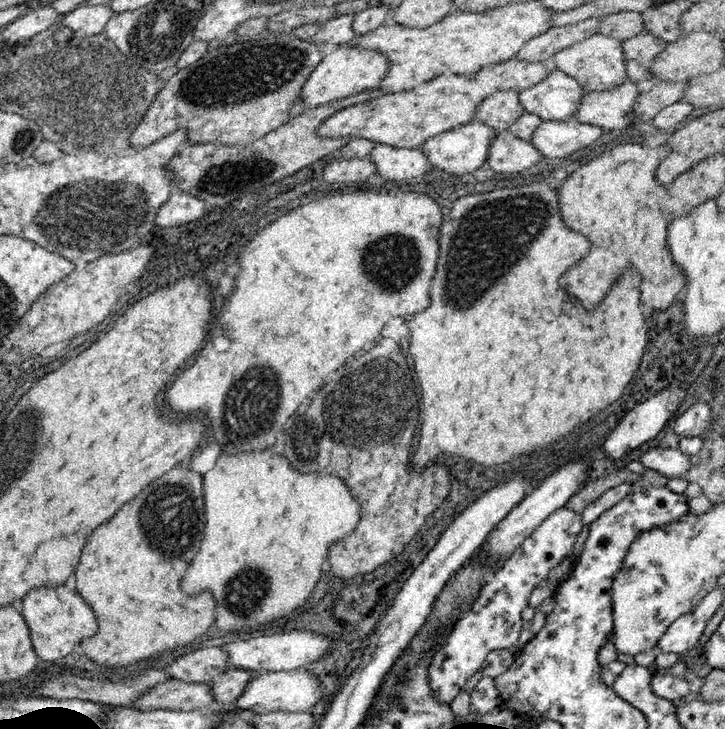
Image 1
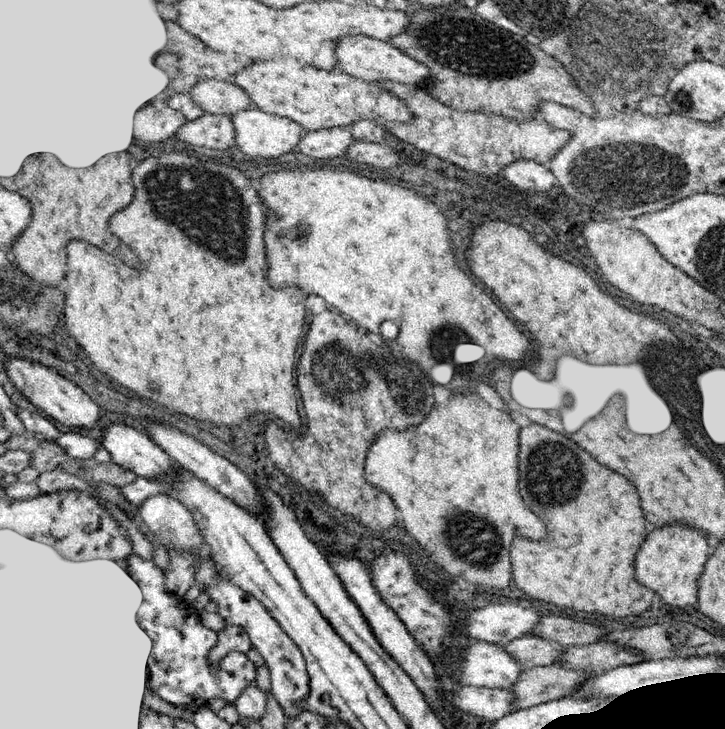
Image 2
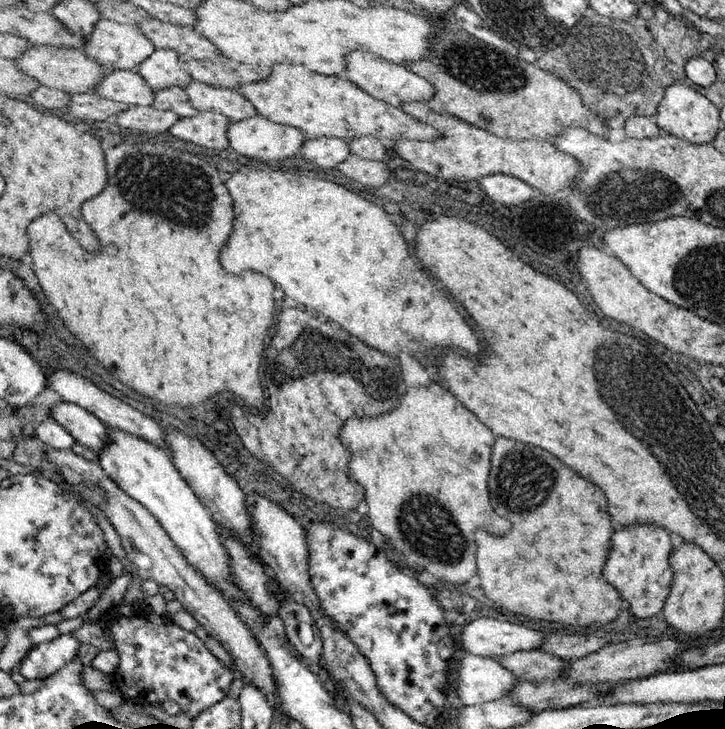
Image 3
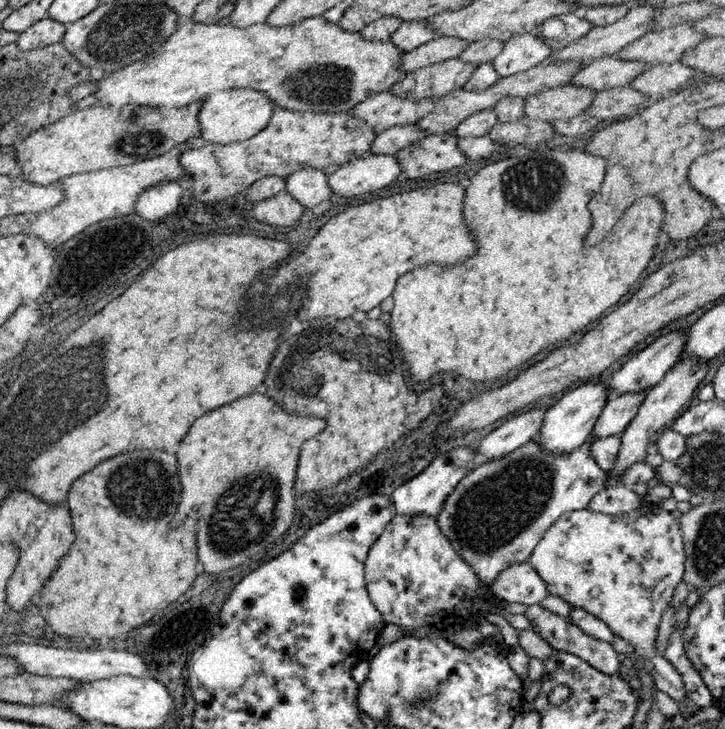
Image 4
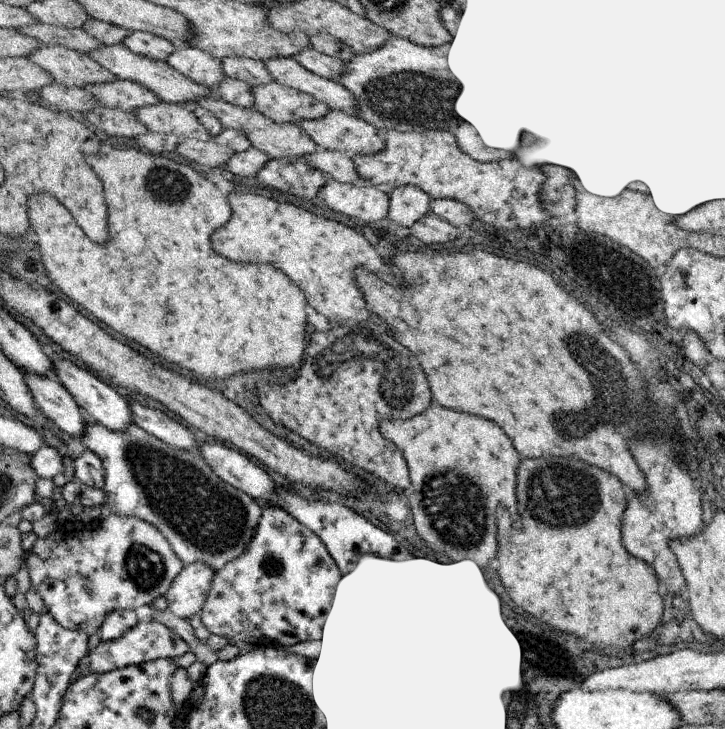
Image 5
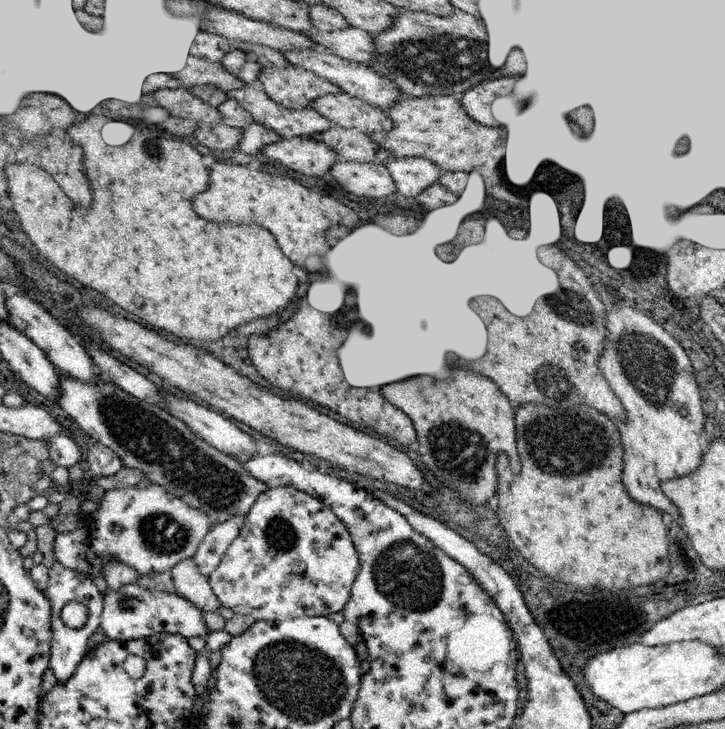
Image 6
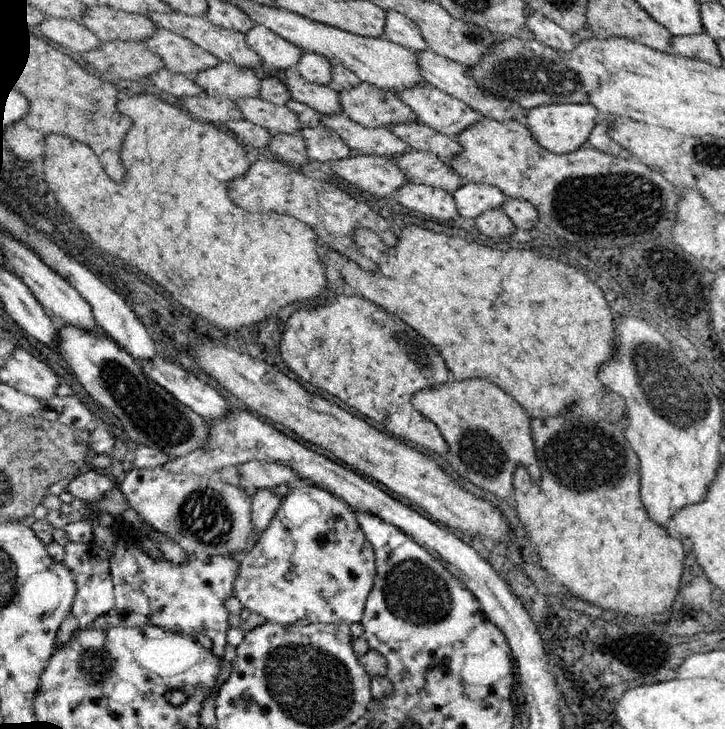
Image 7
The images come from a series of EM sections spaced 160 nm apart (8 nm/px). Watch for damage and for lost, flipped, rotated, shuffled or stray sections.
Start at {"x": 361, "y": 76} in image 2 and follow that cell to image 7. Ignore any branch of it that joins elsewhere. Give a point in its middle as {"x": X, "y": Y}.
{"x": 564, "y": 128}

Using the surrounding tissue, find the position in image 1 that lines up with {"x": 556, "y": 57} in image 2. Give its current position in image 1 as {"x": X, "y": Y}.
{"x": 144, "y": 93}

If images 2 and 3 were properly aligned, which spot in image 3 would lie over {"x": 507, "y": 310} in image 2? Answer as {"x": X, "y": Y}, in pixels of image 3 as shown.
{"x": 481, "y": 322}

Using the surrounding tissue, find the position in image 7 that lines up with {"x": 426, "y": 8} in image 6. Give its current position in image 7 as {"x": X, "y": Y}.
{"x": 489, "y": 28}

